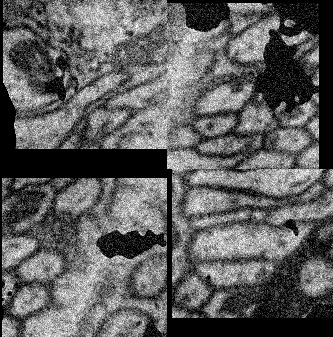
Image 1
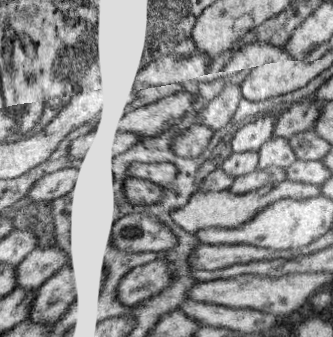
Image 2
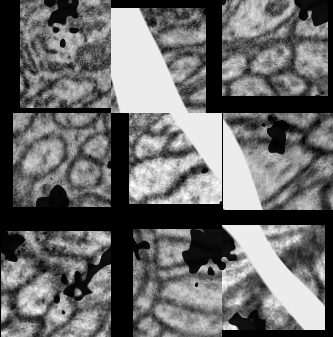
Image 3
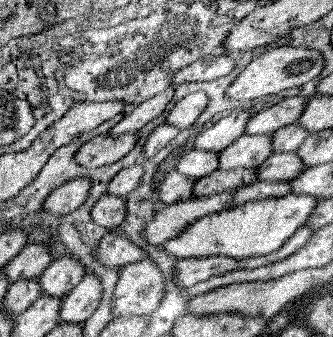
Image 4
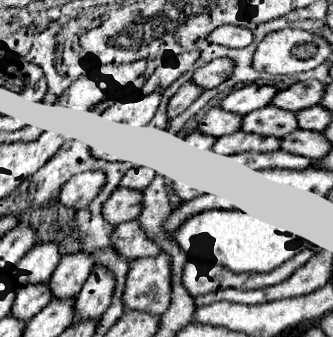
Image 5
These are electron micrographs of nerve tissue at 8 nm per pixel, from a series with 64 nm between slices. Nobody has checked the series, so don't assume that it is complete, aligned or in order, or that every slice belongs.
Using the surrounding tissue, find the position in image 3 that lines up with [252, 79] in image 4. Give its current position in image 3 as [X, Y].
[247, 16]

